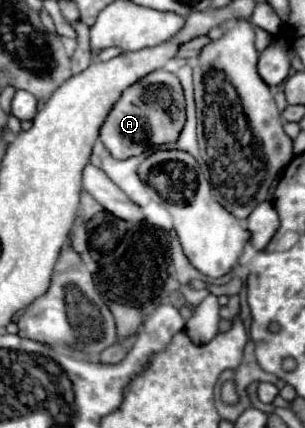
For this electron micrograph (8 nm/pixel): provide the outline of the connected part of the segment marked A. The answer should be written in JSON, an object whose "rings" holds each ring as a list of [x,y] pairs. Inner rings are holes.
{"rings":[[[157,69],[149,73],[143,81],[131,85],[121,95],[121,99],[115,103],[107,121],[101,127],[101,141],[115,159],[129,159],[141,155],[143,151],[155,145],[175,143],[183,125],[185,125],[183,87],[177,75],[165,69]],[[145,93],[147,93],[147,101],[145,101]]]}

